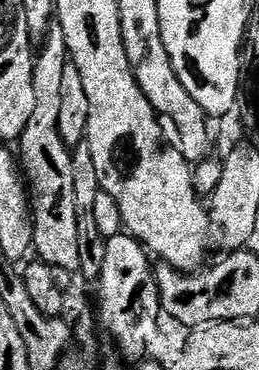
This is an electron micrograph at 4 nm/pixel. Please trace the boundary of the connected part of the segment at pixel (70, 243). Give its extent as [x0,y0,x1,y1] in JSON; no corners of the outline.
[18,24,80,272]

